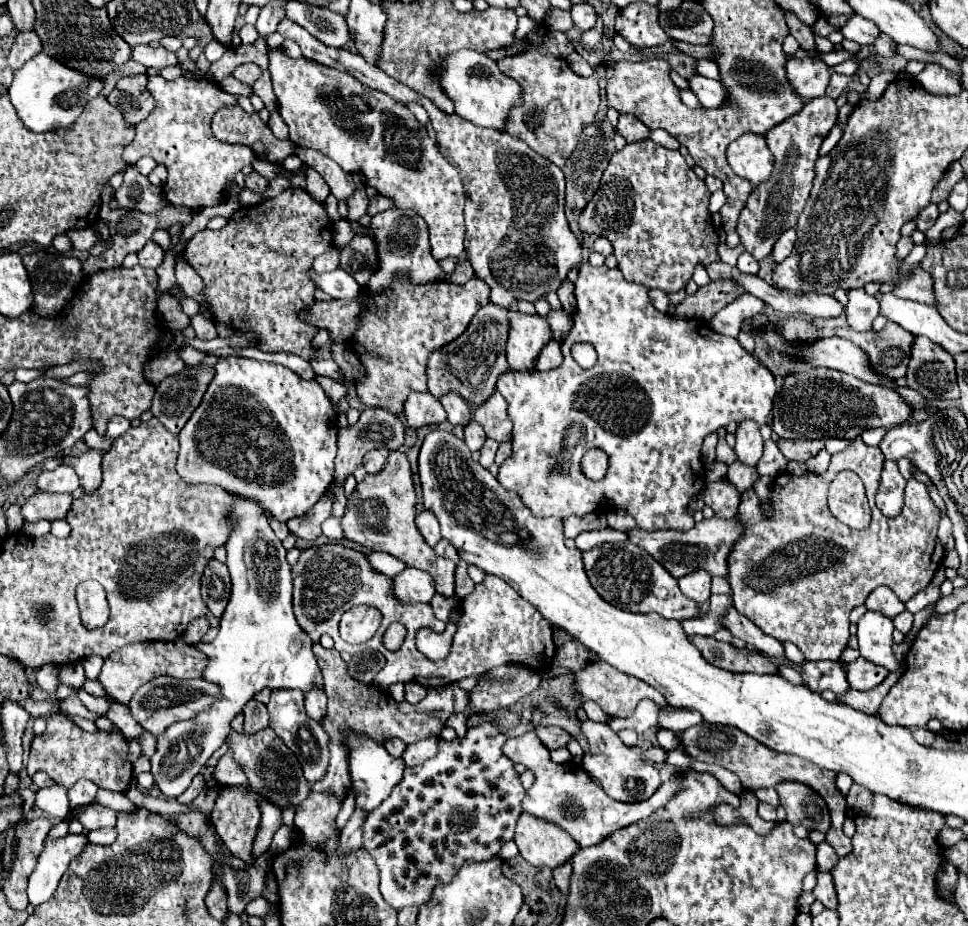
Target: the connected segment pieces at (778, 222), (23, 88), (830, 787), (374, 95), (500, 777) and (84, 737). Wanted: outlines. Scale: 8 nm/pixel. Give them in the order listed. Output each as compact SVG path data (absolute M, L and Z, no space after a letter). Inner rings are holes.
M822 96L818 100L810 100L798 114L786 118L782 124L766 132L768 148L774 154L774 168L766 182L754 186L752 194L746 200L746 206L740 212L736 226L740 244L756 260L764 260L766 256L770 256L778 236L786 232L786 228L796 226L796 218L806 206L806 200L810 196L818 148L826 138L826 134L830 132L830 128L836 124L836 118L838 118L836 102L828 96Z
M40 52L14 72L14 80L8 88L8 98L18 114L18 120L30 132L50 132L70 126L80 116L88 100L98 96L102 88L102 80L90 80L88 76L82 76L72 68L64 68L64 64Z
M706 722L696 724L696 726L680 732L678 740L680 740L680 748L686 756L690 756L694 760L702 760L702 762L714 762L714 764L734 772L740 778L744 790L768 788L768 786L776 786L778 782L784 782L784 780L796 780L796 782L808 784L810 788L814 788L818 794L824 796L828 810L830 810L831 826L830 830L826 832L826 842L834 848L839 858L852 851L851 838L842 831L846 816L846 798L836 788L836 772L824 770L824 768L812 764L810 760L802 760L800 756L774 752L774 750L766 748L764 744L750 740L750 736L746 736L744 732L738 732L738 728L730 728L730 726L722 726L722 724L706 724Z
M268 48L268 72L272 88L278 100L278 112L290 130L290 140L298 146L316 148L330 156L348 174L362 174L366 186L372 186L378 194L394 202L396 208L412 208L420 214L430 230L430 250L436 260L448 256L460 256L464 250L464 182L454 166L440 154L436 142L430 140L426 126L398 100L386 96L380 90L372 90L360 84L346 72L326 68L308 58L294 60L282 50Z
M492 724L470 728L464 738L452 742L440 740L438 756L426 764L406 768L402 784L368 814L364 824L364 848L374 856L380 868L380 892L384 900L400 910L402 906L422 906L430 900L434 884L450 880L458 872L462 860L490 860L504 842L514 838L516 820L522 812L524 786L514 764L502 756L506 736Z
M52 714L46 722L46 732L42 736L36 736L32 742L26 766L28 776L32 776L36 770L44 770L52 776L54 782L62 786L72 786L76 780L86 778L96 786L114 792L126 792L130 788L132 764L128 762L128 740L118 728L114 732L90 734L62 714Z

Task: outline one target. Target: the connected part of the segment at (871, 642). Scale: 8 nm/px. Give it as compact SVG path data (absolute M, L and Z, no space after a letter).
M866 612L858 622L858 644L862 658L884 666L888 672L902 672L904 664L892 654L894 624L880 612Z

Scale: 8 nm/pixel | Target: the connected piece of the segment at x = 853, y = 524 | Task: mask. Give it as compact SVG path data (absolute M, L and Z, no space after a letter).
M842 471L832 480L828 506L830 512L850 528L864 530L870 526L870 506L864 494L864 484L852 471Z

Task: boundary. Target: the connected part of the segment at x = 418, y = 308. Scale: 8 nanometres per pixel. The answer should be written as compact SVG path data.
M400 270L394 282L380 294L370 294L368 286L364 286L356 300L362 304L362 314L352 336L352 350L364 366L364 376L356 382L356 394L362 404L398 416L410 392L426 392L428 354L450 344L468 328L478 308L488 304L490 290L476 278L464 286L448 280L412 284L408 274Z

